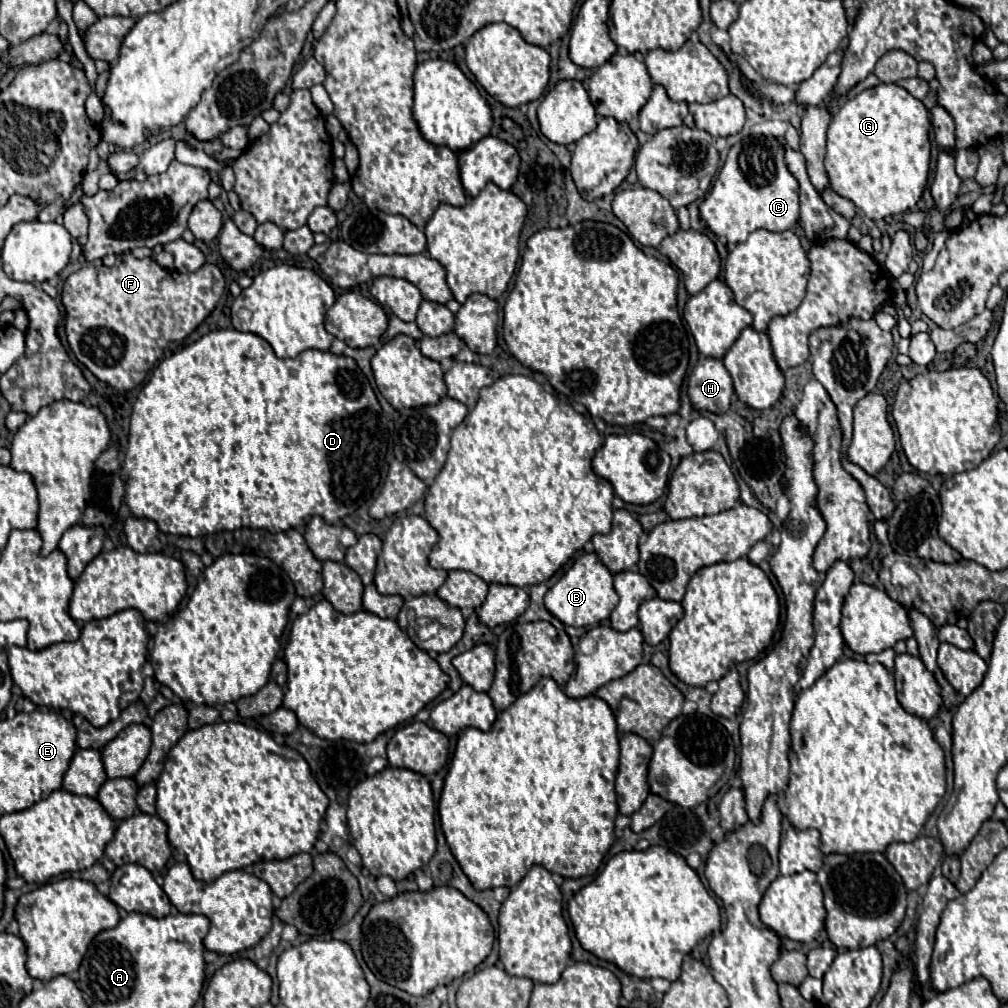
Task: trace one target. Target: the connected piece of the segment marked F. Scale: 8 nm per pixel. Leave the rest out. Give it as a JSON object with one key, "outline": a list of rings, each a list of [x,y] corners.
{"outline":[[[125,252],[125,254],[119,254],[117,256],[117,262],[115,266],[107,268],[107,266],[83,266],[81,270],[73,272],[67,280],[65,280],[65,286],[63,286],[63,292],[61,292],[61,300],[63,300],[63,306],[67,310],[67,316],[65,316],[65,332],[67,332],[67,340],[69,340],[69,346],[75,354],[75,358],[85,364],[99,380],[111,384],[113,388],[119,388],[119,390],[131,390],[135,388],[137,384],[141,384],[145,381],[145,376],[149,370],[153,370],[159,362],[159,358],[163,356],[163,350],[167,348],[169,342],[177,342],[177,340],[185,340],[215,308],[215,304],[219,302],[221,294],[223,294],[223,288],[225,288],[225,278],[221,274],[221,270],[217,266],[211,266],[211,264],[205,264],[203,268],[199,268],[197,272],[191,272],[191,274],[179,274],[177,270],[165,270],[161,268],[153,258],[133,258],[131,252]]]}

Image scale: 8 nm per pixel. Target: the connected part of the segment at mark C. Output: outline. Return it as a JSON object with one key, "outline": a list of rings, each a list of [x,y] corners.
{"outline":[[[753,136],[737,142],[709,192],[699,206],[707,228],[729,244],[745,242],[755,230],[785,232],[799,222],[799,184],[783,162],[783,146],[775,138]]]}

